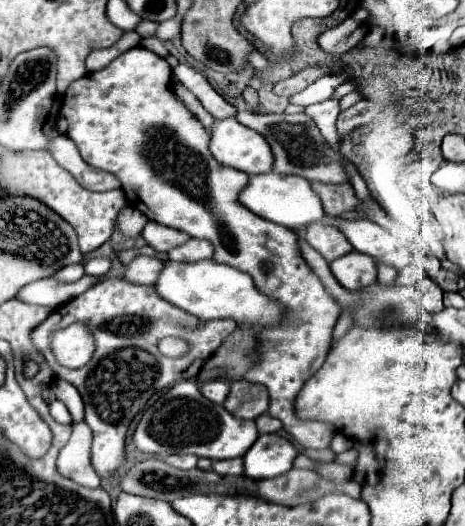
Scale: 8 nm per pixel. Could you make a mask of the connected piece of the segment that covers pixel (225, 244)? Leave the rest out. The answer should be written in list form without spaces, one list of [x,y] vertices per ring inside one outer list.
[[[132,47],[130,51],[116,57],[102,71],[88,73],[66,89],[56,119],[56,131],[76,143],[82,159],[88,165],[116,175],[122,183],[128,203],[132,203],[132,207],[144,213],[150,221],[184,231],[196,239],[208,239],[216,249],[214,259],[218,263],[226,263],[248,273],[262,295],[270,295],[270,299],[276,299],[284,307],[284,323],[276,327],[254,327],[258,339],[258,361],[254,363],[254,367],[248,369],[248,373],[244,373],[244,379],[268,387],[268,413],[280,419],[284,429],[300,445],[304,445],[304,449],[328,449],[334,437],[334,429],[330,427],[330,423],[300,419],[296,415],[294,401],[300,393],[300,387],[304,387],[304,383],[322,367],[324,357],[330,351],[332,329],[340,315],[340,307],[332,299],[332,295],[326,293],[320,279],[300,257],[298,235],[288,227],[254,215],[238,201],[238,193],[242,187],[246,187],[248,175],[238,169],[220,165],[210,155],[210,133],[202,127],[196,115],[192,115],[188,107],[184,107],[184,103],[176,99],[170,75],[172,67],[166,59],[144,47]]]

